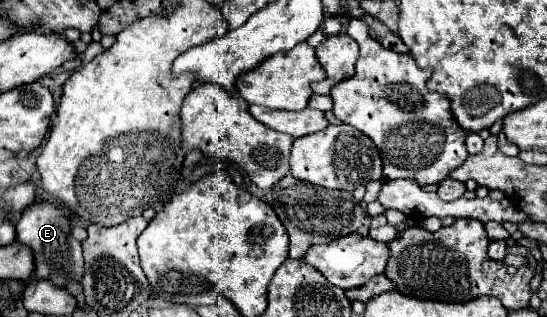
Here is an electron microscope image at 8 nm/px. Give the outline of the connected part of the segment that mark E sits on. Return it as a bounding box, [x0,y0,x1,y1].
[17,202,83,288]

